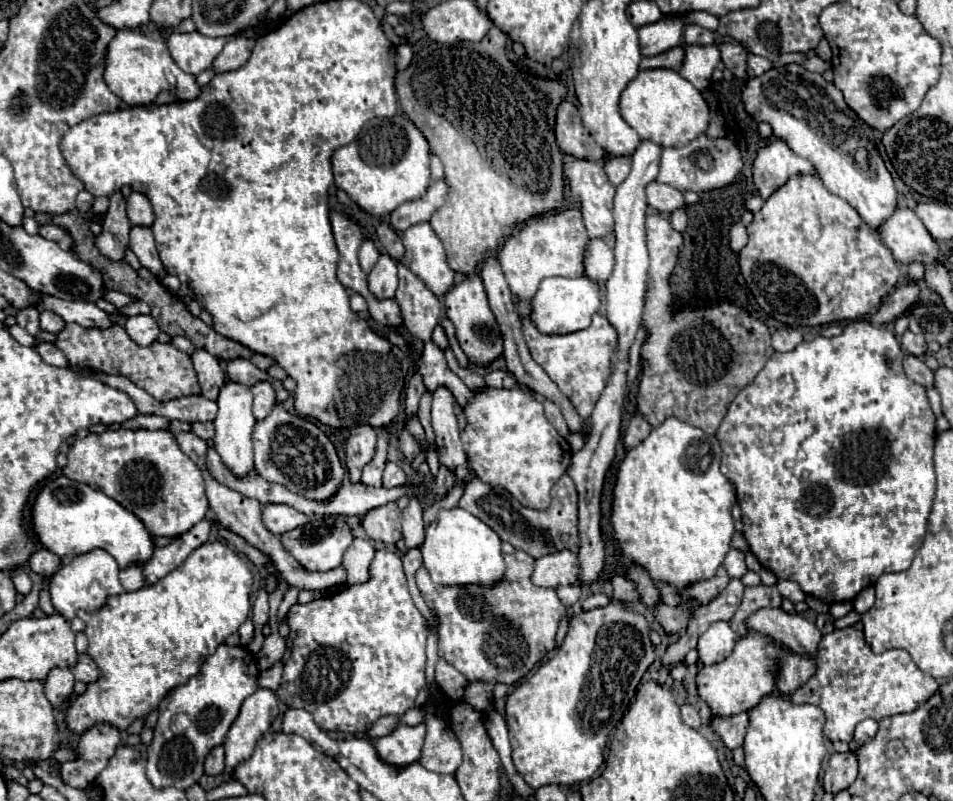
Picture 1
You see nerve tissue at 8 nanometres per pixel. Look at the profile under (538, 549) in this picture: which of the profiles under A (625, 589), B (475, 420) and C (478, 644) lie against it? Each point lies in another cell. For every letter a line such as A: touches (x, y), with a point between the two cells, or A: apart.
A: apart
B: touches (517, 499)
C: touches (525, 553)

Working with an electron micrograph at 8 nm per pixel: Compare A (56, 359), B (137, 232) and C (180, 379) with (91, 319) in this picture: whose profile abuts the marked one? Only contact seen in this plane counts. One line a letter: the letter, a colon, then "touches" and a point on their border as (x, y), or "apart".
A: apart
B: apart
C: touches (91, 327)

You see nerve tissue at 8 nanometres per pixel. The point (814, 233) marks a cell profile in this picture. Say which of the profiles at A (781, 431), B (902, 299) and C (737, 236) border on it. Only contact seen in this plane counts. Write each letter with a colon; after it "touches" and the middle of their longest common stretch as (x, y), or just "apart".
A: touches (855, 320)
B: touches (884, 298)
C: touches (747, 240)

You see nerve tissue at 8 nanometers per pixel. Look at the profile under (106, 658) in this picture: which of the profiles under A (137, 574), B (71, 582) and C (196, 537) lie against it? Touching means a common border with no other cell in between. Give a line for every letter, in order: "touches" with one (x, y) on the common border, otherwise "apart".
A: touches (135, 590)
B: touches (105, 603)
C: touches (179, 566)

